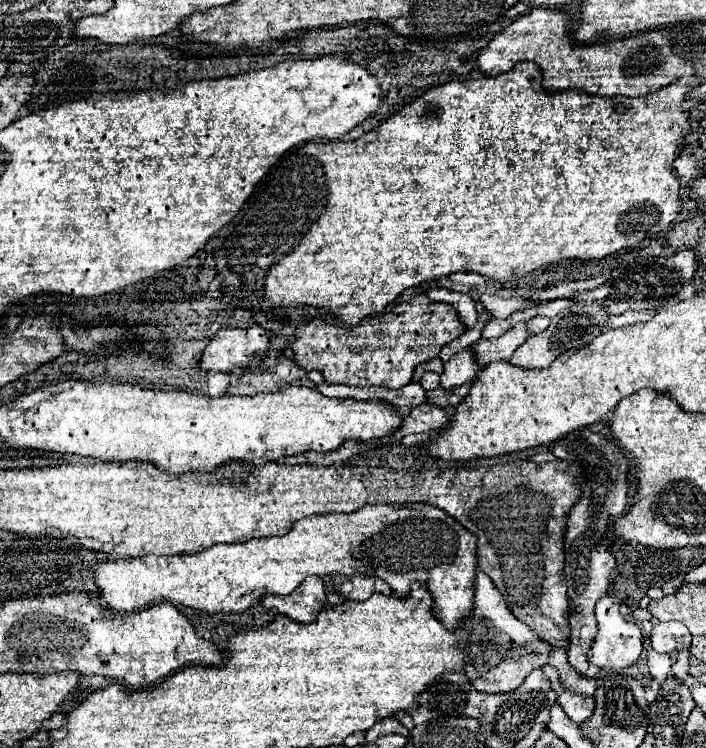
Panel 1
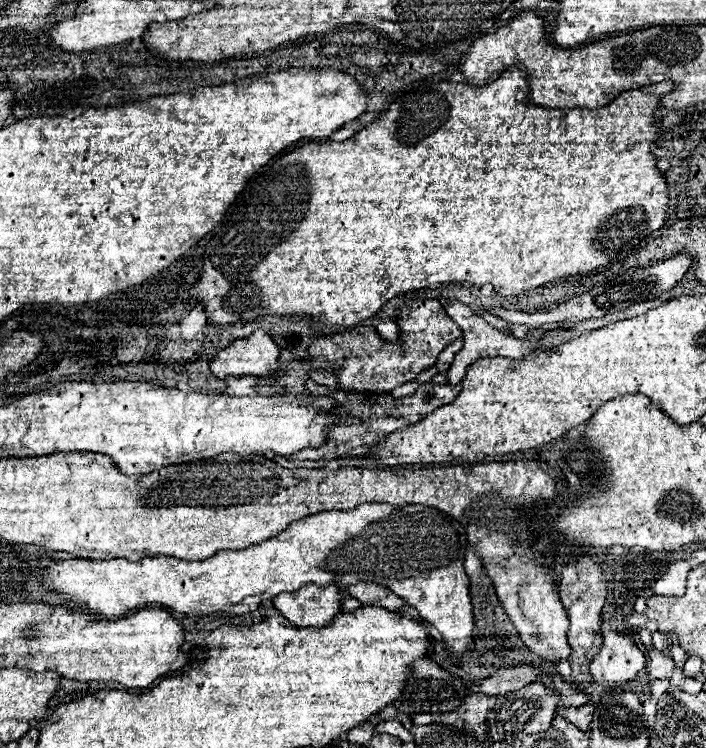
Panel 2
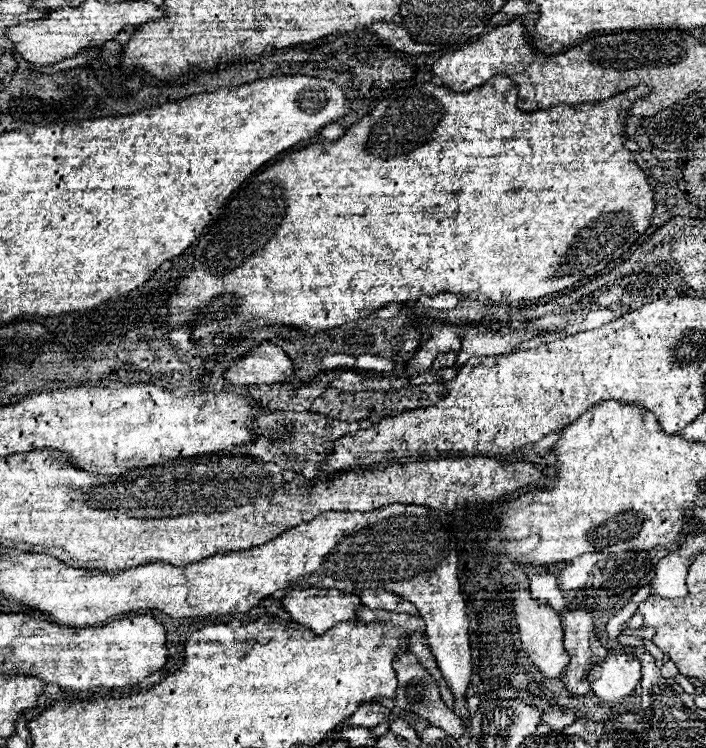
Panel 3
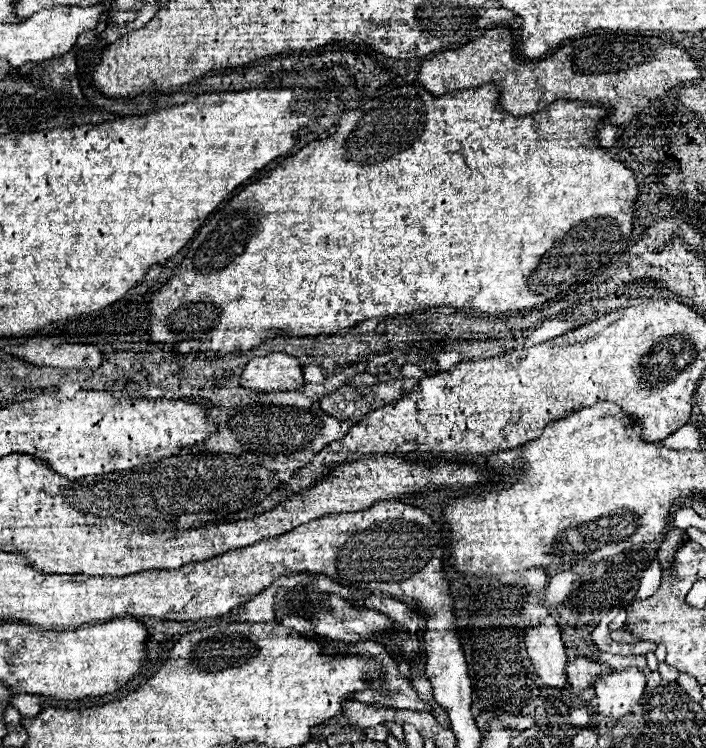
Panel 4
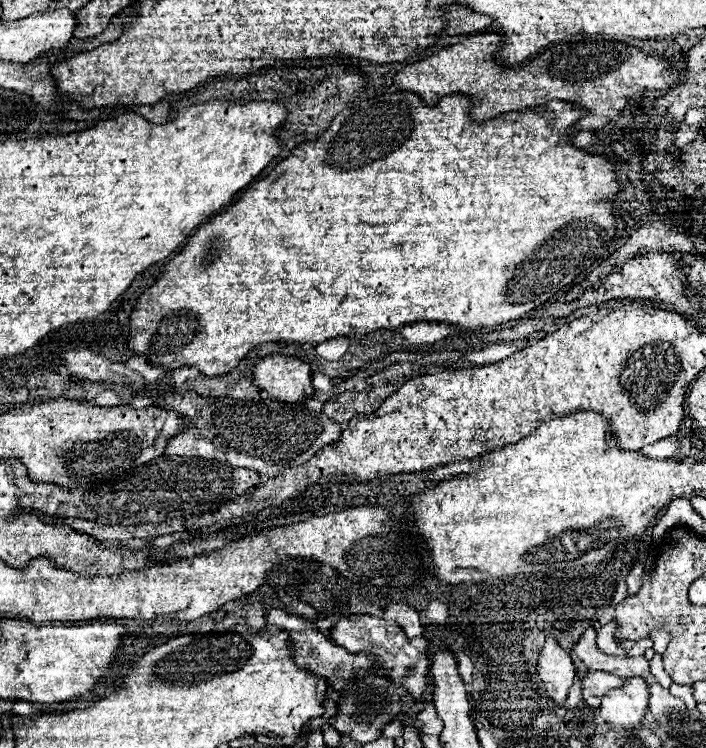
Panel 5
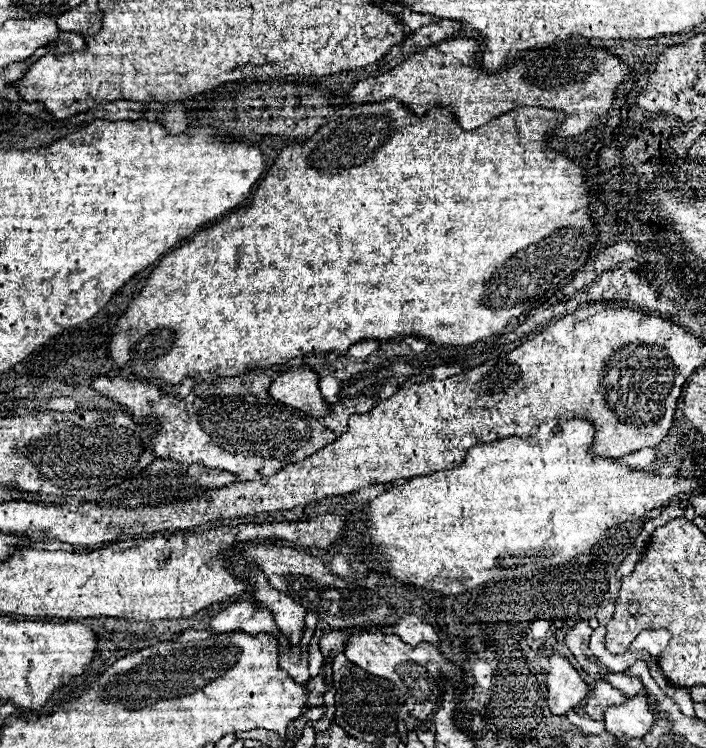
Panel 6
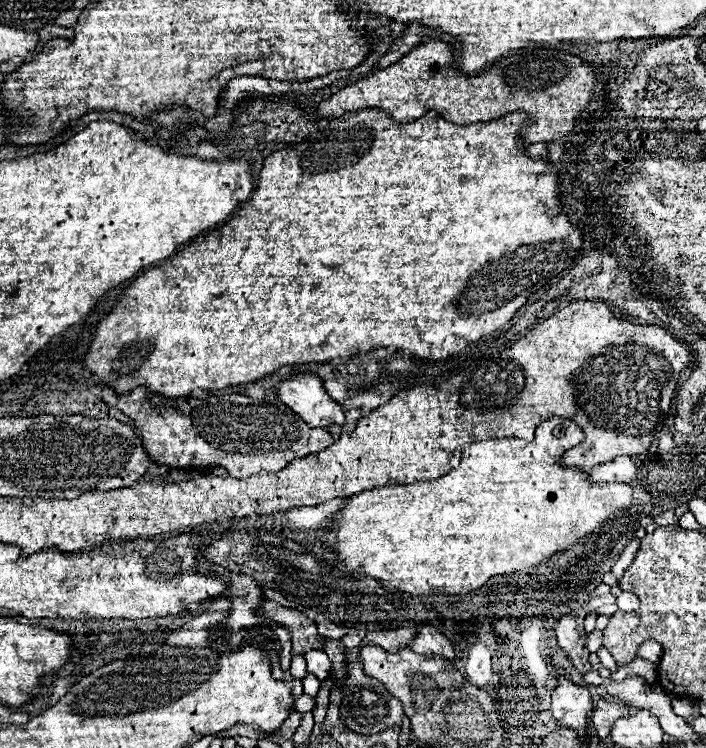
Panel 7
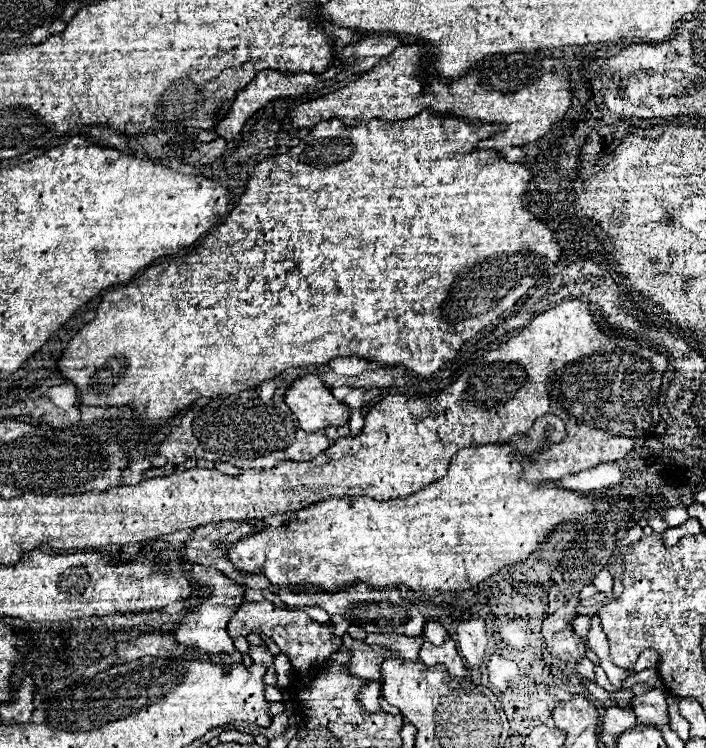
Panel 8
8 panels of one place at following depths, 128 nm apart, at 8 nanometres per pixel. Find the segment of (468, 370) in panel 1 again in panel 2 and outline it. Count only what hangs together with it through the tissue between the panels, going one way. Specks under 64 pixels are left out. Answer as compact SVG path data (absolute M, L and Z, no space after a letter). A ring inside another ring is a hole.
M440 298L440 302L444 304L448 316L462 328L462 334L464 334L464 346L462 346L462 350L454 356L454 362L452 362L452 366L450 366L450 370L448 370L448 384L460 384L460 382L462 382L462 376L466 374L466 368L470 366L470 362L474 362L474 360L478 360L478 358L494 358L494 356L518 358L518 360L528 358L528 356L532 356L532 352L538 348L538 342L548 336L548 330L544 330L544 328L534 328L530 336L526 336L526 338L520 340L520 338L516 338L514 334L504 334L504 332L496 330L494 326L490 326L488 322L484 322L478 314L474 314L474 312L472 312L468 306L464 306L462 302L448 302L446 298Z

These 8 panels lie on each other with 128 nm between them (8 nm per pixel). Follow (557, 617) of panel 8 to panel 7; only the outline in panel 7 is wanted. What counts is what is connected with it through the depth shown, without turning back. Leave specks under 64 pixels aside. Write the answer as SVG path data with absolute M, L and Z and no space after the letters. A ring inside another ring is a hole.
M584 610L570 612L568 616L562 616L554 628L558 648L566 652L566 656L570 658L574 668L580 670L582 674L588 672L588 668L592 668L588 662L588 650L586 650L585 618Z

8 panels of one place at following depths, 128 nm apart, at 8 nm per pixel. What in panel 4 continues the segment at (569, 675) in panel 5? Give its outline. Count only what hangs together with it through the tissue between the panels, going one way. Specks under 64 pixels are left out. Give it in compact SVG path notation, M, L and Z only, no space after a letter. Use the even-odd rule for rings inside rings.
M544 618L526 630L526 650L544 684L552 688L566 686L566 648L554 618Z

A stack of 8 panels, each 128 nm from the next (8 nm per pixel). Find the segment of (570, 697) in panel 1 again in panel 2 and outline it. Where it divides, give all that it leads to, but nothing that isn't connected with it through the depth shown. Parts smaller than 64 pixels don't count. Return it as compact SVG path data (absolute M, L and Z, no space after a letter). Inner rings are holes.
M588 702L584 706L580 706L580 708L558 708L556 714L562 716L562 718L566 718L570 724L574 724L576 728L580 728L580 730L586 732L588 726L590 726L590 722L592 722L592 716L594 716L594 704Z

